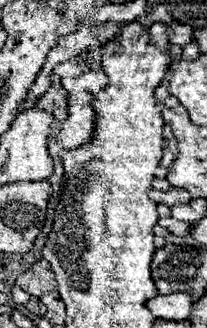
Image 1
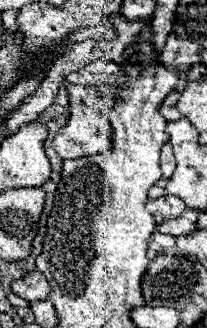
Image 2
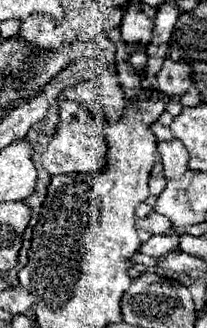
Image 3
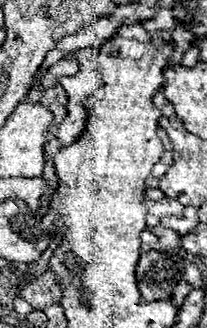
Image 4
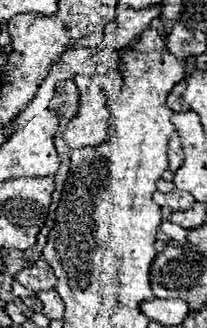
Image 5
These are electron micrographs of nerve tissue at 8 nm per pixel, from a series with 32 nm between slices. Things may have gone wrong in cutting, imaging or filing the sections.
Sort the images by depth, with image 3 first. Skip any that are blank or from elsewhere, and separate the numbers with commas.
3, 2, 5, 1, 4

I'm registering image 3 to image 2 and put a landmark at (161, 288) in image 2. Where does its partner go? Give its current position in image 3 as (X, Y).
(142, 308)

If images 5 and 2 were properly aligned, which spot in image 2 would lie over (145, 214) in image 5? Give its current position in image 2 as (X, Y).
(138, 223)

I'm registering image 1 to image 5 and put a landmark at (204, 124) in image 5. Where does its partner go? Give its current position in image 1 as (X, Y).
(192, 117)

